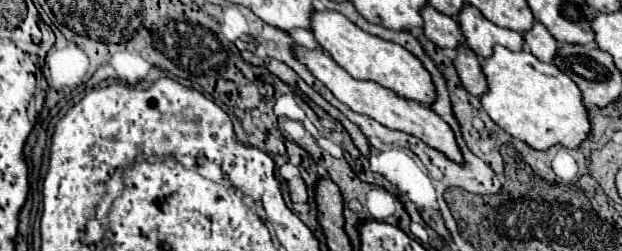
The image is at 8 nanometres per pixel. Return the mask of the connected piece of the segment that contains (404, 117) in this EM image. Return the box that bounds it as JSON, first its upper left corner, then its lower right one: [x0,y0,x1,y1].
[292,46,462,162]

